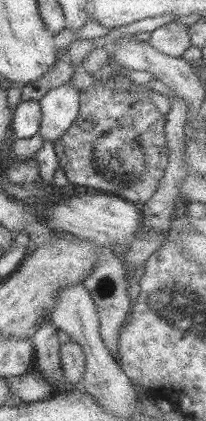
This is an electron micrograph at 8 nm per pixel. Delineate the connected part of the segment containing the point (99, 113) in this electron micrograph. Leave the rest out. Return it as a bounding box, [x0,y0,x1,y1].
[53,57,168,206]

